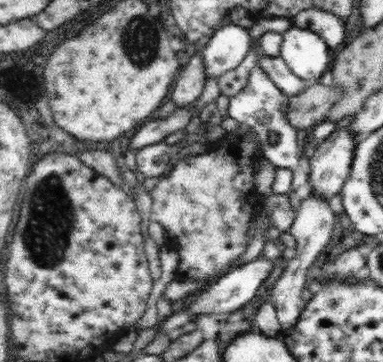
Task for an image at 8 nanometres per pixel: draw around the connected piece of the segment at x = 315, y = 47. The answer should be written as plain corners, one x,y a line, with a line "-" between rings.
292,26
281,33
283,41
281,44
281,53
279,54
290,67
290,70
298,77
305,81
313,83
322,82
331,68
332,52
327,46
326,41
315,32
304,30

